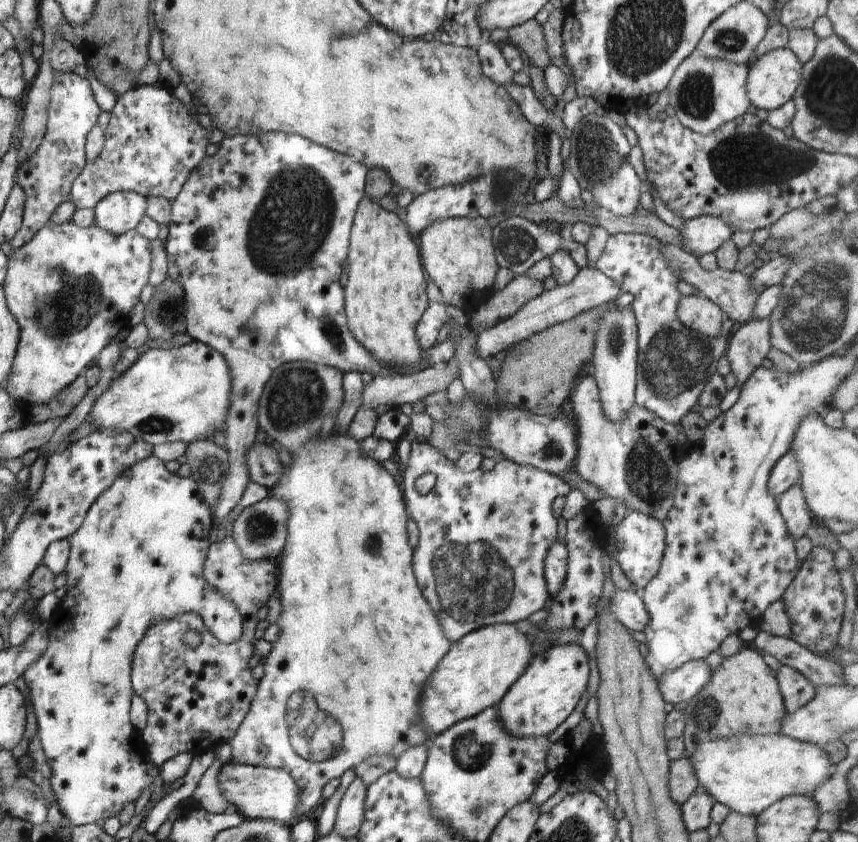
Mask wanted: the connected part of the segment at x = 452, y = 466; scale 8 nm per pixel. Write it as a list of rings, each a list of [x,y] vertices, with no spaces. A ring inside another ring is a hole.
[[[411,437],[411,452],[408,466],[406,466],[406,470],[403,470],[401,473],[403,476],[403,499],[405,500],[405,506],[407,507],[409,517],[414,518],[419,529],[419,542],[416,549],[413,550],[414,576],[418,578],[418,588],[422,590],[422,594],[424,594],[424,598],[428,600],[430,608],[434,610],[434,614],[436,614],[436,618],[438,618],[438,622],[440,622],[440,626],[442,626],[442,632],[446,634],[446,638],[448,638],[450,642],[456,643],[458,640],[464,638],[466,634],[492,624],[515,624],[520,622],[520,620],[526,620],[530,618],[532,614],[548,606],[551,597],[546,585],[546,576],[544,576],[544,558],[546,558],[546,554],[550,552],[550,546],[554,546],[554,540],[558,540],[558,518],[552,514],[552,502],[554,502],[558,496],[563,496],[571,492],[571,487],[566,484],[562,478],[545,471],[540,471],[529,465],[516,464],[516,462],[508,460],[508,458],[497,460],[495,468],[490,471],[479,469],[470,473],[464,473],[460,468],[456,468],[456,464],[448,460],[444,454],[432,448],[428,442],[414,437]],[[426,473],[436,475],[436,486],[434,486],[428,494],[419,494],[414,483],[418,477]],[[462,488],[468,490],[466,496],[460,494]],[[444,604],[448,606],[446,614],[444,614],[444,610],[442,610]]]

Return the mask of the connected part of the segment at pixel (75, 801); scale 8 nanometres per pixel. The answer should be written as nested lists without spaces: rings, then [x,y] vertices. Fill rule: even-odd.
[[[150,456],[118,477],[114,488],[90,508],[90,516],[85,518],[86,524],[69,537],[70,554],[65,569],[68,581],[64,587],[67,594],[62,604],[70,602],[70,598],[80,602],[78,606],[84,606],[86,600],[94,604],[88,604],[88,608],[92,608],[82,616],[71,616],[61,625],[51,624],[48,648],[23,674],[30,688],[38,725],[40,741],[36,746],[44,749],[53,773],[50,786],[54,790],[54,802],[76,826],[118,816],[126,803],[136,804],[142,791],[153,786],[159,774],[157,765],[144,758],[144,744],[130,717],[130,704],[135,695],[133,655],[137,645],[145,639],[144,634],[164,620],[190,612],[196,612],[205,629],[223,644],[239,640],[244,626],[236,604],[218,594],[217,588],[204,580],[204,564],[213,541],[214,522],[211,509],[191,477],[171,474],[164,462]]]

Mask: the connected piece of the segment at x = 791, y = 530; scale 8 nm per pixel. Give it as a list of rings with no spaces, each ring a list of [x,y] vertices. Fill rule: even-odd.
[[[794,484],[784,494],[776,497],[778,510],[784,518],[788,533],[795,540],[807,536],[806,532],[812,526],[812,514],[806,505],[805,494],[802,493],[801,484]]]

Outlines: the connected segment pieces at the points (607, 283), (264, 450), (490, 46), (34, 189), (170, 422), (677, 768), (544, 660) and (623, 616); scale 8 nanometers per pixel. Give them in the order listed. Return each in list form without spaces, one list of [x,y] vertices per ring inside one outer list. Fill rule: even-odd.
[[[596,268],[580,269],[572,282],[562,286],[557,285],[554,290],[545,290],[538,298],[526,302],[512,318],[502,320],[496,326],[477,333],[476,348],[478,350],[476,350],[476,354],[486,360],[488,356],[495,356],[498,352],[506,351],[518,344],[518,342],[522,342],[522,340],[526,340],[526,338],[538,332],[543,332],[560,322],[567,322],[578,314],[586,312],[586,310],[608,304],[608,302],[617,299],[621,294],[618,284],[615,284],[614,280],[610,280]]]
[[[267,441],[263,444],[254,443],[248,452],[246,466],[250,472],[250,481],[260,484],[270,490],[280,476],[284,474],[284,466],[281,464],[279,454],[273,443]]]
[[[489,38],[479,44],[477,52],[482,72],[489,80],[503,87],[514,84],[513,77],[516,72],[512,71],[502,55],[502,46],[494,44]]]
[[[55,72],[54,76],[56,76],[56,82],[54,82],[54,86],[50,90],[46,135],[35,154],[23,157],[16,174],[16,181],[22,186],[26,200],[22,225],[10,242],[13,250],[18,250],[18,248],[29,244],[30,240],[33,240],[34,236],[52,220],[54,212],[63,203],[69,201],[73,184],[86,166],[88,166],[85,147],[88,143],[89,133],[94,128],[94,124],[98,122],[98,116],[100,116],[100,108],[94,102],[94,96],[92,96],[92,88],[90,82],[88,82],[88,78],[80,78],[80,76],[73,72]]]
[[[193,341],[179,348],[152,348],[144,352],[94,402],[89,418],[98,429],[126,430],[137,440],[144,440],[153,446],[172,442],[184,442],[188,446],[200,439],[212,439],[215,432],[224,430],[224,422],[230,410],[230,394],[232,378],[224,356],[206,344]]]
[[[686,755],[670,764],[670,774],[668,774],[668,794],[674,802],[684,805],[692,794],[698,789],[698,780],[694,776],[692,762]]]
[[[579,644],[553,645],[536,653],[526,672],[512,684],[497,705],[504,730],[518,738],[550,736],[572,714],[588,688],[589,659]]]
[[[616,589],[608,608],[614,618],[630,631],[643,632],[650,621],[641,592]]]

